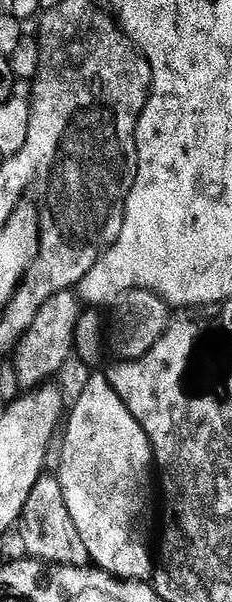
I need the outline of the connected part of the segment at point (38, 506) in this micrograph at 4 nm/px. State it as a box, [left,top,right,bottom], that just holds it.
[19,476,90,568]

